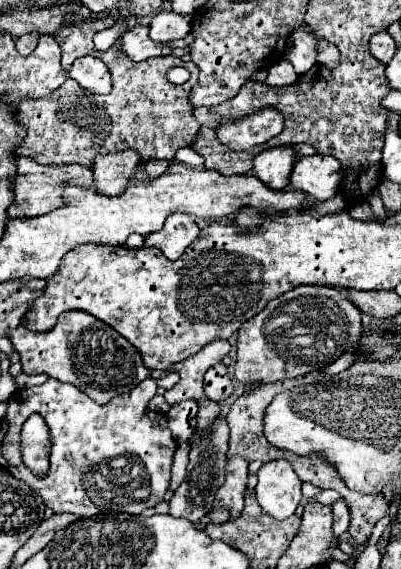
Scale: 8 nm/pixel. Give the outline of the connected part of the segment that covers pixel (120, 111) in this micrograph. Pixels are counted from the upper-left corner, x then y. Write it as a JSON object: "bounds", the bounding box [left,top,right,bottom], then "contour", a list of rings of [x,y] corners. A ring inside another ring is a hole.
{"bounds":[16,16,200,168],"contour":[[[72,16],[68,18],[68,22],[64,22],[64,28],[60,28],[54,38],[56,42],[60,44],[61,48],[61,64],[64,69],[71,68],[73,61],[82,56],[96,56],[100,58],[110,74],[112,74],[112,92],[102,96],[102,94],[88,94],[84,88],[78,86],[78,82],[66,82],[62,84],[56,92],[52,92],[50,96],[44,96],[44,98],[24,98],[20,104],[18,104],[18,122],[24,124],[28,128],[28,136],[24,138],[24,142],[20,144],[20,148],[16,150],[18,156],[30,156],[34,158],[38,164],[44,164],[44,166],[50,166],[50,164],[80,164],[86,166],[86,168],[92,168],[94,164],[94,158],[98,156],[98,153],[102,150],[118,152],[118,148],[136,148],[136,152],[148,162],[148,160],[168,160],[168,162],[174,162],[176,160],[176,150],[178,148],[186,148],[186,146],[192,146],[196,136],[198,136],[198,130],[200,130],[200,124],[198,120],[194,118],[194,106],[188,102],[188,94],[192,90],[192,86],[196,84],[198,80],[198,66],[194,62],[184,62],[176,56],[166,56],[166,58],[150,58],[146,62],[132,62],[126,52],[122,50],[122,38],[118,38],[110,50],[106,52],[98,52],[94,50],[94,42],[92,42],[92,36],[104,28],[110,28],[116,24],[116,18],[108,16],[108,18],[100,18],[100,20],[92,20],[92,18],[80,18],[80,16]],[[174,66],[184,66],[190,70],[190,80],[182,86],[174,86],[168,82],[166,78],[166,72]]]}

